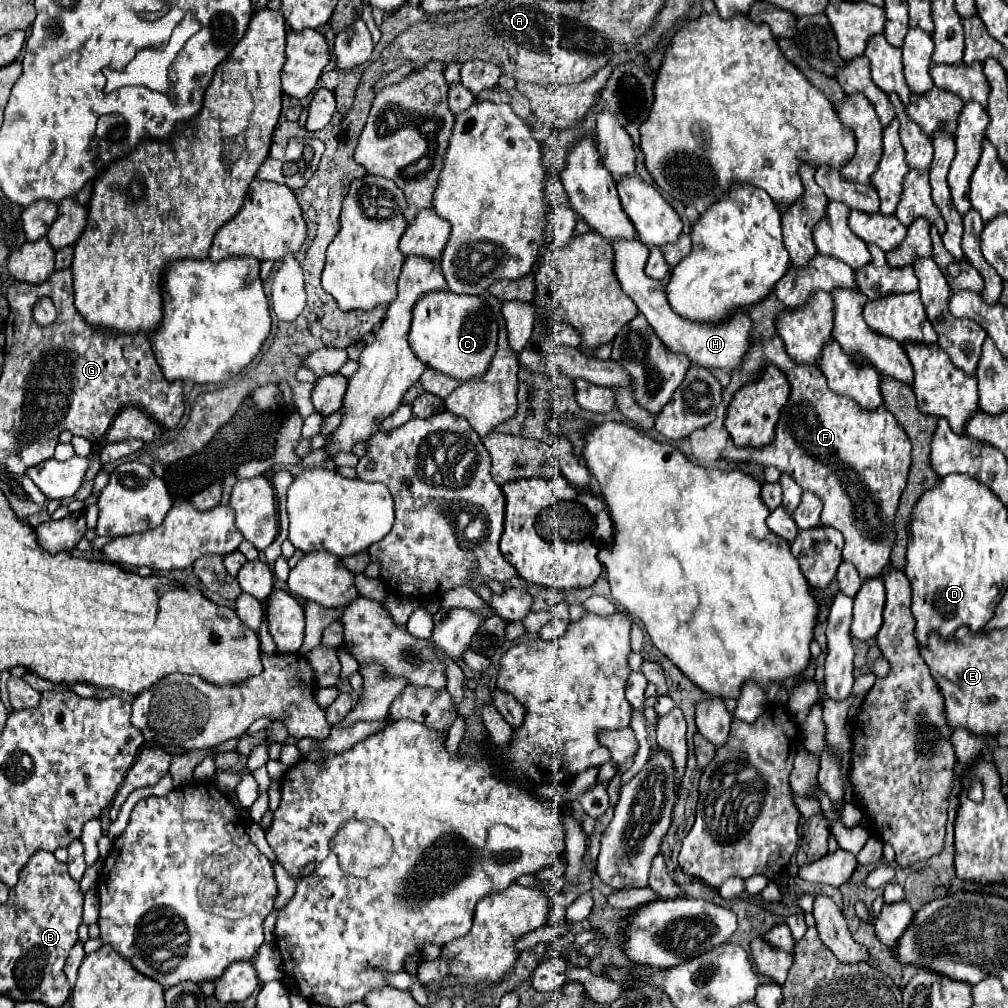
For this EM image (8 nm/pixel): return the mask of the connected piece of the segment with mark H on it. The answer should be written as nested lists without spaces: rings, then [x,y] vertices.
[[[632,238],[632,240],[612,240],[610,244],[612,244],[612,252],[614,252],[616,278],[622,286],[622,290],[636,302],[638,310],[646,316],[646,320],[654,328],[656,336],[666,344],[668,350],[686,354],[694,364],[704,366],[708,370],[714,370],[714,368],[736,370],[740,366],[748,346],[752,344],[752,340],[750,340],[752,322],[750,322],[746,312],[738,310],[736,314],[728,316],[720,324],[688,320],[688,318],[684,318],[672,310],[662,282],[656,282],[656,280],[646,276],[644,262],[648,256],[648,246],[644,242],[640,242],[638,238]]]

